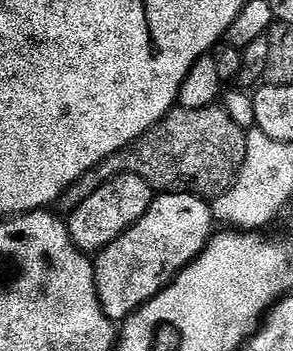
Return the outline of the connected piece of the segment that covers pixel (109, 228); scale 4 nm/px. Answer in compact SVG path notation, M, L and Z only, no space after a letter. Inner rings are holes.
M120 175L107 181L83 205L79 205L68 216L69 235L77 248L86 253L96 253L111 245L131 225L138 223L147 213L155 198L155 188L138 175Z

